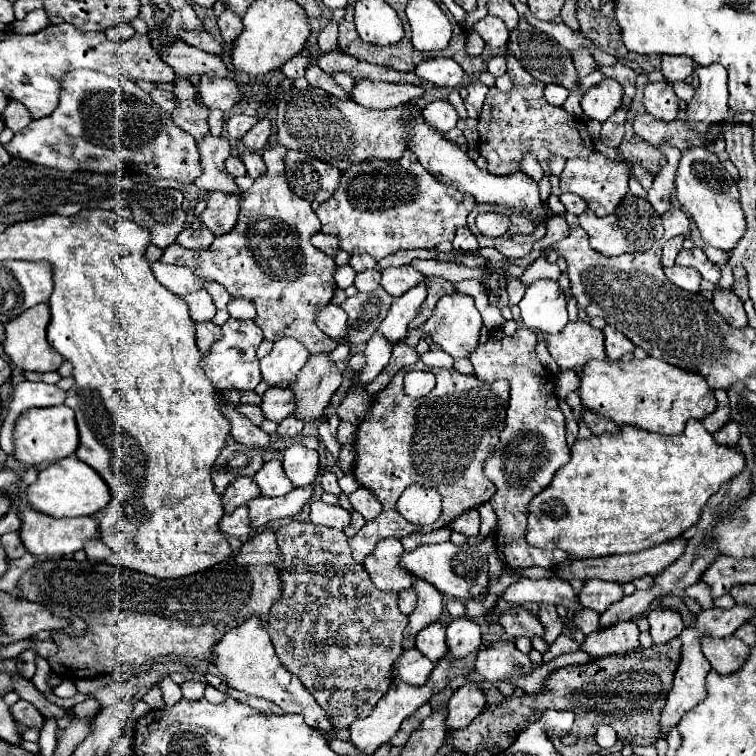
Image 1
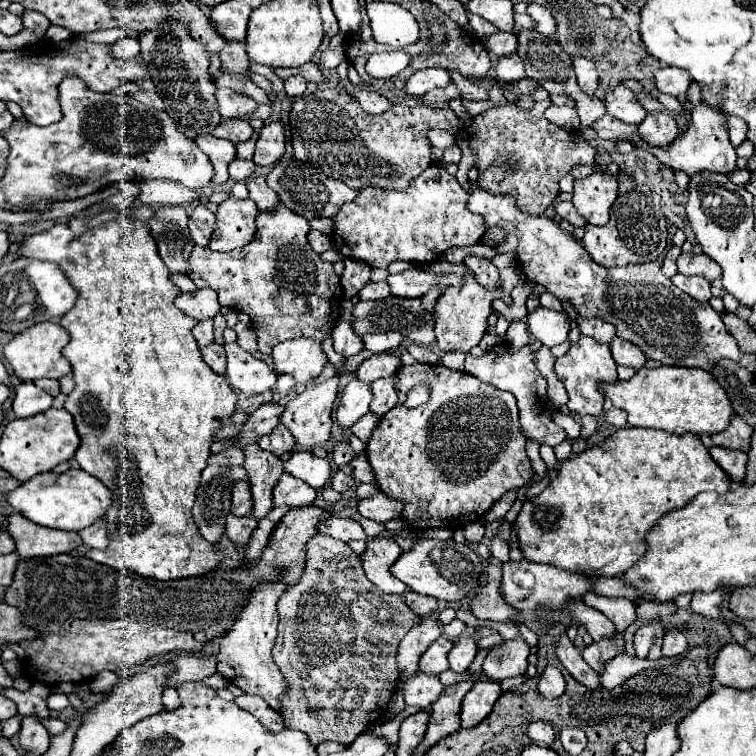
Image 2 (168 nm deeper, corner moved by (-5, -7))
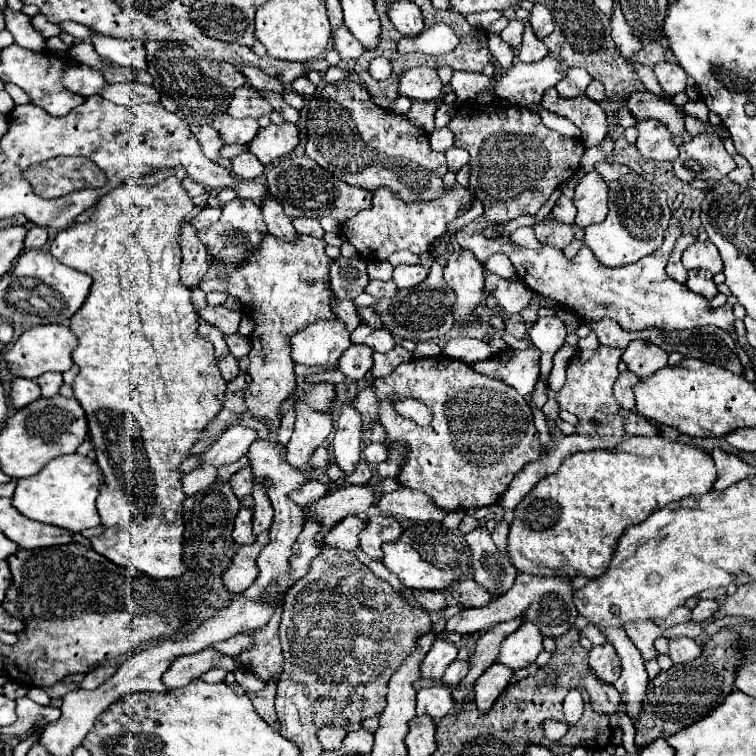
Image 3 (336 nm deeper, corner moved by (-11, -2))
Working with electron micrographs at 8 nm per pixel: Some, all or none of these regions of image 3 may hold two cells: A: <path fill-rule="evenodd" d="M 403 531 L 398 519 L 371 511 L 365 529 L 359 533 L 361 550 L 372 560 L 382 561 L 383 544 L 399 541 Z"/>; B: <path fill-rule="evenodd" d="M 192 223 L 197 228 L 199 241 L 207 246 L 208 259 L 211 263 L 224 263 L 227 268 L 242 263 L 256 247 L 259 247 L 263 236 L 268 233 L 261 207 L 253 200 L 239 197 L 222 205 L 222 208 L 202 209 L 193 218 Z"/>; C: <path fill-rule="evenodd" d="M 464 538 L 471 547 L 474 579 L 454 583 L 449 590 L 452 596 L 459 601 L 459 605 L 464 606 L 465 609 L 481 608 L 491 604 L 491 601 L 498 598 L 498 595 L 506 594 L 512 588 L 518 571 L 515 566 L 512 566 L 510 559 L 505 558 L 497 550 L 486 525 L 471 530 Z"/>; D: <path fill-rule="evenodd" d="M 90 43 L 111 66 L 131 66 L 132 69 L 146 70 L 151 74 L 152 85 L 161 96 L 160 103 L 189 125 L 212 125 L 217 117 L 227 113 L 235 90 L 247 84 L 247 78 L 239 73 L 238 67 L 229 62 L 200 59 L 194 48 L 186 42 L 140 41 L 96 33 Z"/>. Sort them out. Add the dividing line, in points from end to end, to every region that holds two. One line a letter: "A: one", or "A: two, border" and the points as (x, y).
A: one
B: two, border (222, 208), (221, 215), (216, 221), (198, 231)
C: two, border (474, 578), (484, 588), (494, 598)
D: two, border (144, 41), (145, 55), (146, 69)

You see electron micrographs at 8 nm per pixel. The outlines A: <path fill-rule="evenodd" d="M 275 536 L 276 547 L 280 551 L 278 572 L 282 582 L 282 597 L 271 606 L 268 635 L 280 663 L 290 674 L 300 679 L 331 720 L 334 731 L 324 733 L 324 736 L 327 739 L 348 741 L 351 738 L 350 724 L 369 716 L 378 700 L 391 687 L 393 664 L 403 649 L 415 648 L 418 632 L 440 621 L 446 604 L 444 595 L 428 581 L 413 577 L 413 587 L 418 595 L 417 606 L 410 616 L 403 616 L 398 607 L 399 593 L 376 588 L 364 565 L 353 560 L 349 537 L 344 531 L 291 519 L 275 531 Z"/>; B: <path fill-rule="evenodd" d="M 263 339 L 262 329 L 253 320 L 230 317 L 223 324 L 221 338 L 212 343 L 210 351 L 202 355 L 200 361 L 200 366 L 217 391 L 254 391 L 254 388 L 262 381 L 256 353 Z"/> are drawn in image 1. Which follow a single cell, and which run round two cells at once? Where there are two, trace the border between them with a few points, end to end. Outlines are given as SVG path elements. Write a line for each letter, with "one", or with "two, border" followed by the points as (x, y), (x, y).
A: two, border (407, 617), (408, 620), (402, 632), (401, 646), (403, 648)
B: one

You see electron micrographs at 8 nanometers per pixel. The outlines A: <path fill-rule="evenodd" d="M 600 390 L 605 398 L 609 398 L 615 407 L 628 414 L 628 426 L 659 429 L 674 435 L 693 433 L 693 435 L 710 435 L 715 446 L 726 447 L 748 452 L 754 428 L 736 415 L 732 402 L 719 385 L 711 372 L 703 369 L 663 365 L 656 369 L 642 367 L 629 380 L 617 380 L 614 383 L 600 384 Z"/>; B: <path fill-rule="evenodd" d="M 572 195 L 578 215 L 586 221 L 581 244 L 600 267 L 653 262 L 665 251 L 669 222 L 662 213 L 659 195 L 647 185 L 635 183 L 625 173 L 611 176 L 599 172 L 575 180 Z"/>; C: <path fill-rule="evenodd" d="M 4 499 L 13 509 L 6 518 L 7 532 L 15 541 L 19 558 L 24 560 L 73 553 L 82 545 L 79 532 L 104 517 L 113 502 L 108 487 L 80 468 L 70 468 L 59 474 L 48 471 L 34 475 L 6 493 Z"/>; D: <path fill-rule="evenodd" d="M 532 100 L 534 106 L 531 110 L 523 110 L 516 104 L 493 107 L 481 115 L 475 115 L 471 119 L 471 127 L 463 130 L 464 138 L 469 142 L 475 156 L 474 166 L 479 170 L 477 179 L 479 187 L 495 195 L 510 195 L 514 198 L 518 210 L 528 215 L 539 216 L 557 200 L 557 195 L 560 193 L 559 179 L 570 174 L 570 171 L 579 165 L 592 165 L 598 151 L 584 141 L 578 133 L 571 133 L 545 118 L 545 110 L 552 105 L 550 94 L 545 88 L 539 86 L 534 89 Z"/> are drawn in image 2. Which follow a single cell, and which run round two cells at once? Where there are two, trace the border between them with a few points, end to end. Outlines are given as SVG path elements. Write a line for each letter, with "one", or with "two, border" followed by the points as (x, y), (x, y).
A: two, border (735, 414), (723, 430), (710, 435)
B: two, border (618, 176), (617, 194), (610, 207), (608, 220), (601, 226), (586, 224)
C: two, border (13, 511), (20, 512), (25, 517), (42, 526), (78, 532)
D: one

